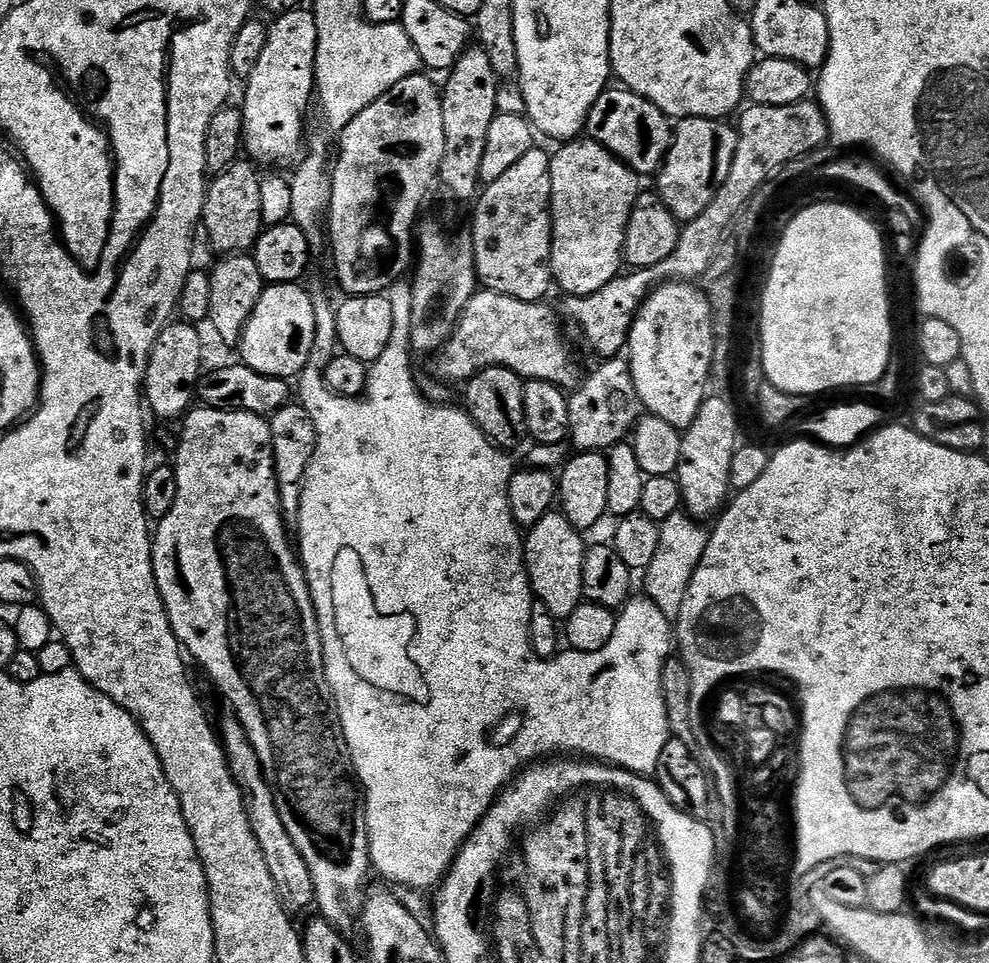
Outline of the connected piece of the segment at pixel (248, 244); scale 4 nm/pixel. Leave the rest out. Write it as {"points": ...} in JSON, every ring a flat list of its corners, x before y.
{"points":[[241,158,231,164,216,180,207,185,204,198,202,232,208,235,216,254,248,254,255,249,256,239,260,237,264,219,260,201,260,180,257,169,247,159]]}

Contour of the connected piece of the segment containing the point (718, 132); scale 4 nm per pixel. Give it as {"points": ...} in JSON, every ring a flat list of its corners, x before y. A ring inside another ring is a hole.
{"points":[[689,116,675,125,672,145,664,158,664,164,654,177,655,191,660,200,674,214,674,218,687,222,698,218,714,198,714,194,726,182,730,166,734,162,734,150,738,146,737,129,728,122,694,118]]}

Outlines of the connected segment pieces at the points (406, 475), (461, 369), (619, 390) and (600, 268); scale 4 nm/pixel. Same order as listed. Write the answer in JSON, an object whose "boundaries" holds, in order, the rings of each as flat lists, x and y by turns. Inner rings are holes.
{"boundaries":[[[313,287,311,289,312,301,314,302,314,346,310,346,310,358,306,362,306,366,300,372,298,377,298,403,304,407,306,414,310,414,310,422,314,422,314,430,316,431,316,449,314,450,314,458,310,458,310,466,306,470,306,478,304,479,304,489,302,490,302,498,300,499,300,518,298,521,298,529,300,528,300,544,298,540,298,559,303,567,304,576,308,580,308,589,312,595,314,602,314,610,318,618,318,626,320,627,320,637,322,638,322,650,324,651,324,673,328,679,328,691,332,694,332,702,336,706,336,712,340,715,340,725,344,731,344,738,348,742,348,759,350,761,351,771,354,773,355,779,358,781,364,794,364,809,366,810,366,826,368,827,368,853,372,859,372,867,375,875,385,876,389,880,387,883,401,884,404,888,432,888,435,889,440,881,448,875,448,869,451,868,456,856,460,852,460,847,466,843,470,833,476,829,477,824,485,814,492,808,492,803,496,801,496,797,528,767,529,764,537,763,541,758,551,757,553,754,571,754,576,758,583,758,589,762,599,762,601,764,611,764,613,768,624,768,627,772,637,772,640,776,651,777,658,766,658,757,662,754,662,746,666,746,666,742,670,739,668,731,668,719,666,718,666,702,662,702,662,666,673,655,674,652,674,628,668,617,662,614,662,610,654,604,654,602,644,594,636,594,629,599,624,605,622,611,616,618,616,629,614,630,614,638,610,638,610,642,606,642,606,646,602,646,602,650,597,652,574,652,564,650,555,658,544,660,536,655,532,650,530,642,530,614,534,597,532,594,532,583,528,581,528,570,524,566,524,541,522,539,521,529,517,528,512,522,510,514,510,498,508,497,508,487,510,486,510,478,514,471,514,465,507,451,503,448,496,447,491,440,488,440,483,430,476,425,472,417,463,407,451,408,451,403,448,402,433,402,428,399,427,395,412,381,412,359,413,353,407,347,393,347,390,352,392,356,392,380,388,380,384,384,384,412,363,412,360,409,361,401,350,396,340,396,337,392,331,392,328,389,328,383,324,381,324,371,330,359,330,351,328,348,336,348,338,341,336,339,336,310,337,305,332,304,332,300,320,288]],[[477,290,456,323,452,337,444,343,443,348,435,353,432,368,436,371,435,379,440,382,461,380,467,382,487,368,509,368,524,380,541,380,550,382,565,390,572,390,581,383,582,371,576,365,568,344,564,341,564,332,560,329,561,317,548,302,522,302,506,294]],[[608,358,583,377,582,383,568,396,568,411,570,426,568,427,569,441,577,451,596,452,607,451,613,445,621,443,630,433,639,417,642,405,636,397,632,371,628,369,627,359]],[[577,138,551,153,552,278,569,296,589,296,621,275,630,210,642,191,641,177,598,142]]]}

